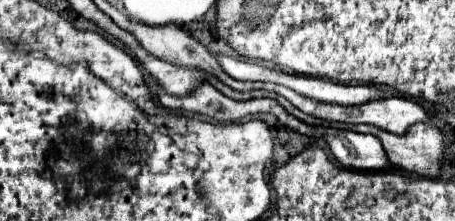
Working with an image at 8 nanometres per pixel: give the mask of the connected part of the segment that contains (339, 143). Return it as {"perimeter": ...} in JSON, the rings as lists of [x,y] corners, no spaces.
{"perimeter":[[[325,128],[323,138],[327,140],[337,162],[345,168],[363,170],[363,172],[391,168],[379,138],[371,134],[357,134],[351,130]]]}

